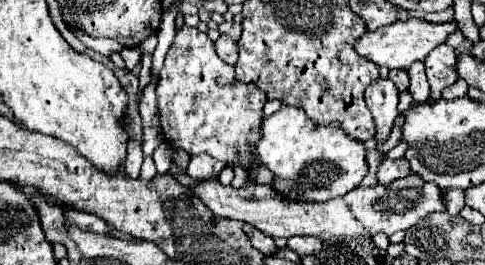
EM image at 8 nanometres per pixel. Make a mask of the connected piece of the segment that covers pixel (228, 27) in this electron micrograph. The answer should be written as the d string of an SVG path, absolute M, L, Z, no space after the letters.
M224 22L224 24L218 26L218 30L220 30L220 34L230 36L232 40L240 40L240 34L242 34L240 24L236 24L236 22Z

